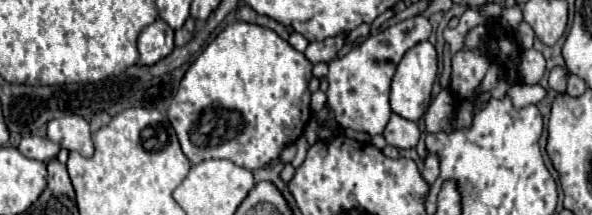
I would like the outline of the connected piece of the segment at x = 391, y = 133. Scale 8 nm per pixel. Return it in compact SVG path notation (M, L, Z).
M391 114L391 120L385 126L383 136L385 136L387 144L391 144L395 148L401 148L401 150L407 150L407 148L415 148L417 146L419 128L417 128L415 122L405 120L399 114Z

